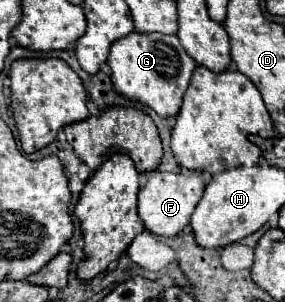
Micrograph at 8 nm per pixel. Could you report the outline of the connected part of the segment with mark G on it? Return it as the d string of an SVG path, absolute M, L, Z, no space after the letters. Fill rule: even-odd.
M131 33L113 43L107 65L111 67L113 89L129 101L153 109L159 117L177 117L183 103L183 93L197 63L185 53L175 35L161 33Z

